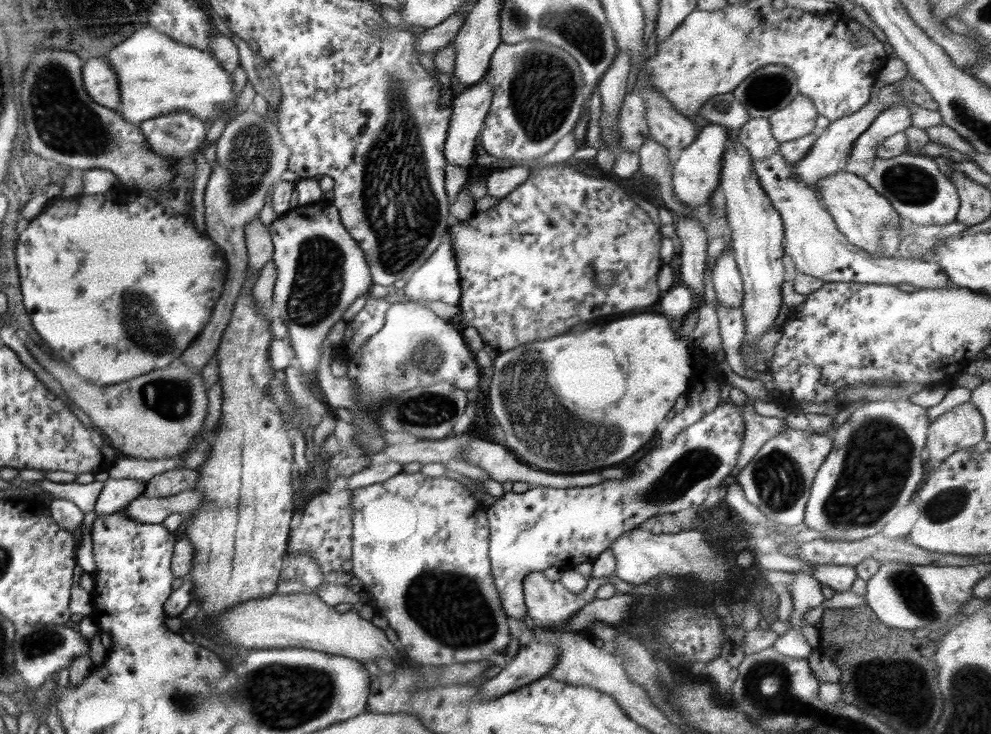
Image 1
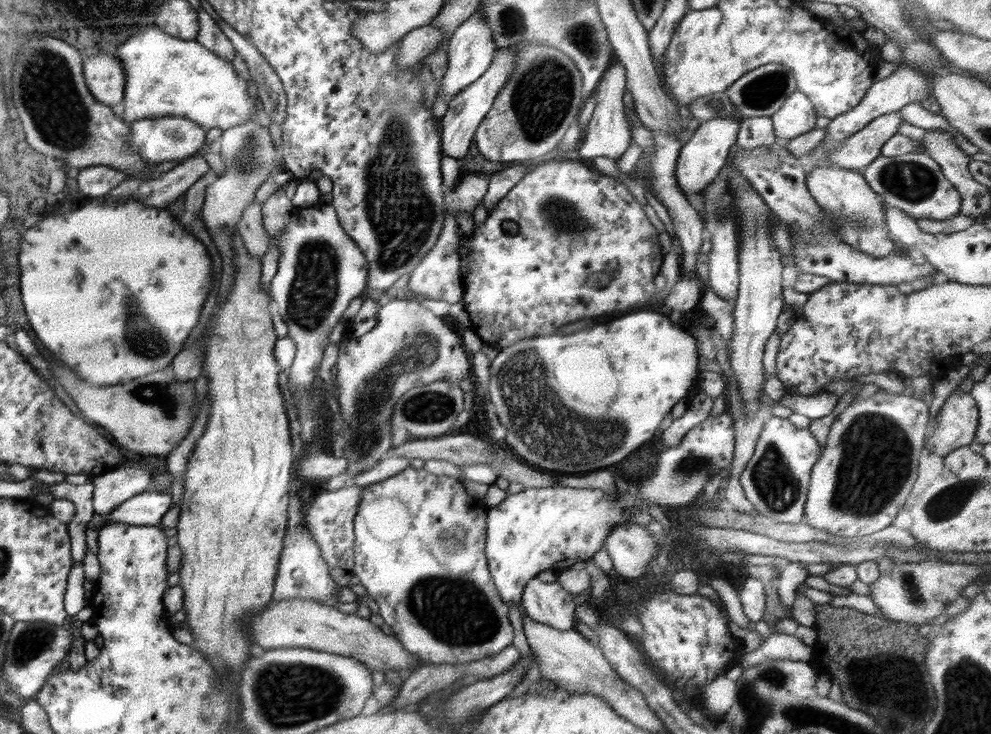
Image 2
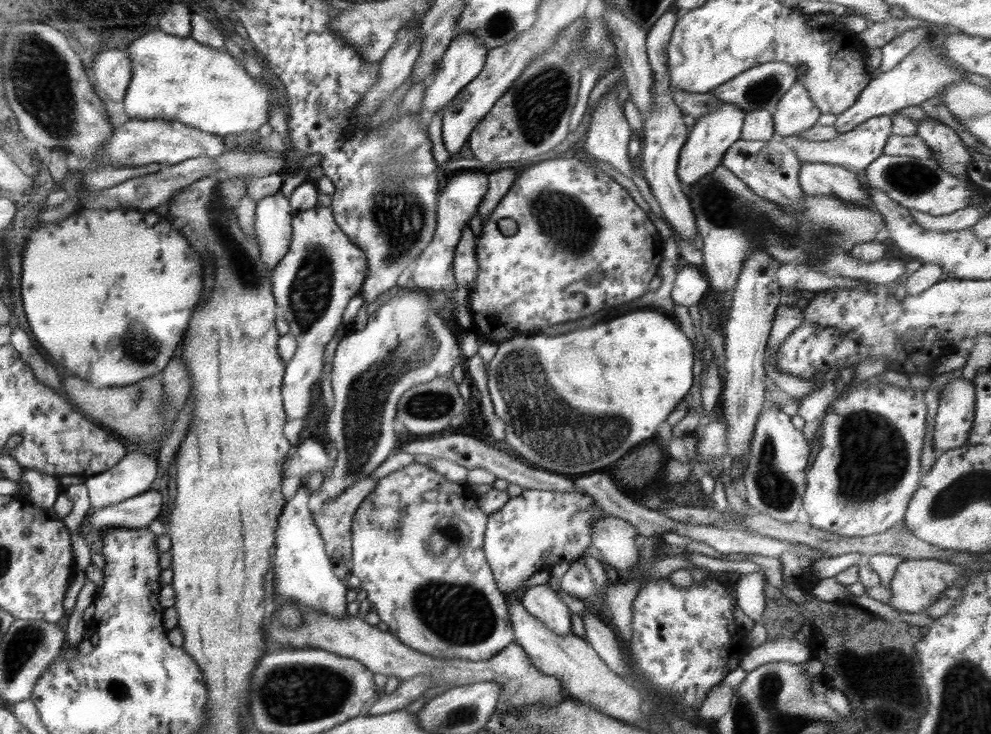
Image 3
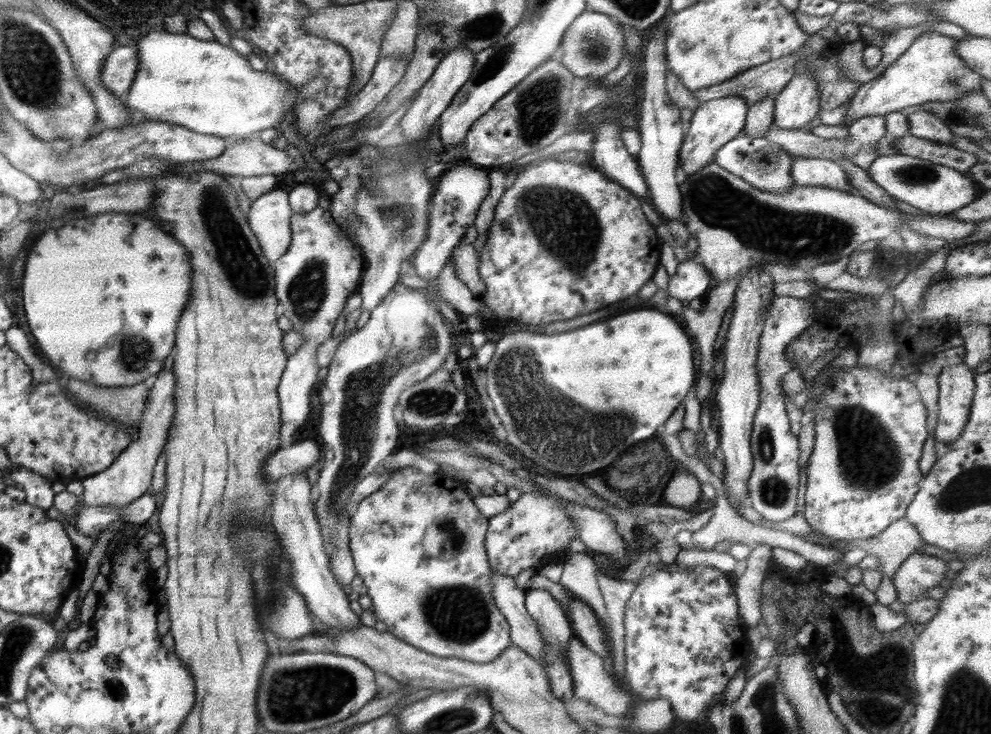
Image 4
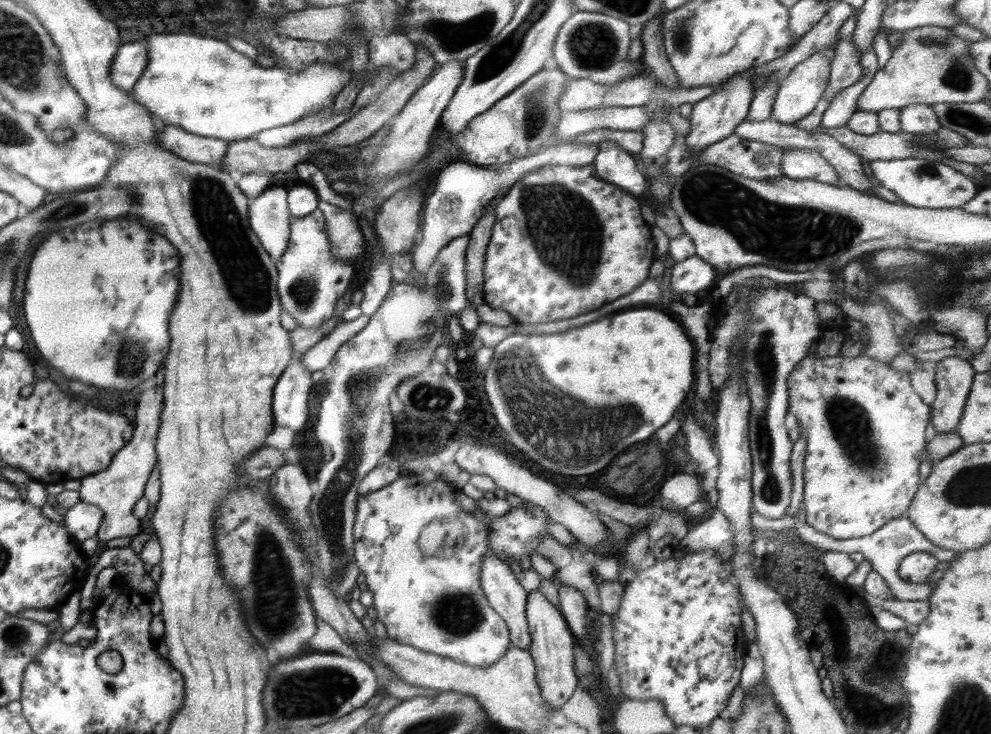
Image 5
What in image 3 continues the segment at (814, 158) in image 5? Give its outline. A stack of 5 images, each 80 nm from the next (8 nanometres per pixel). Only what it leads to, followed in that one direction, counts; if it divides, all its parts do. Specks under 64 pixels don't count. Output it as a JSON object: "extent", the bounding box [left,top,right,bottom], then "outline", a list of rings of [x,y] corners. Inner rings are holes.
{"extent":[799,161,872,207],"outline":[[[802,161],[799,183],[803,192],[810,196],[837,196],[850,204],[872,207],[865,186],[856,174],[842,166]]]}

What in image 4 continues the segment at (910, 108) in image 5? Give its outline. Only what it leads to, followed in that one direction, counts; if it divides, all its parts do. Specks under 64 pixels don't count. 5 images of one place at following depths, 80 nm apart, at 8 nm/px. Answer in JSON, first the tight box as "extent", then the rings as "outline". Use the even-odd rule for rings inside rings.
{"extent":[906,110,953,144],"outline":[[[924,110],[906,114],[909,122],[908,134],[938,143],[953,144],[953,132],[936,115]]]}

